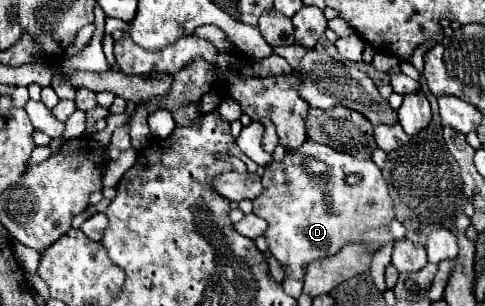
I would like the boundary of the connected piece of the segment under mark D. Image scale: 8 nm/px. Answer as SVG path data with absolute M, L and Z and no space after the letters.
M306 141L300 149L288 151L282 163L268 163L262 175L262 195L254 199L254 213L268 221L268 231L264 233L270 253L284 265L286 275L302 281L306 265L314 259L324 259L336 255L348 243L360 243L362 233L388 225L394 219L394 205L388 195L382 171L372 159L358 161L352 155L338 153L328 145Z

